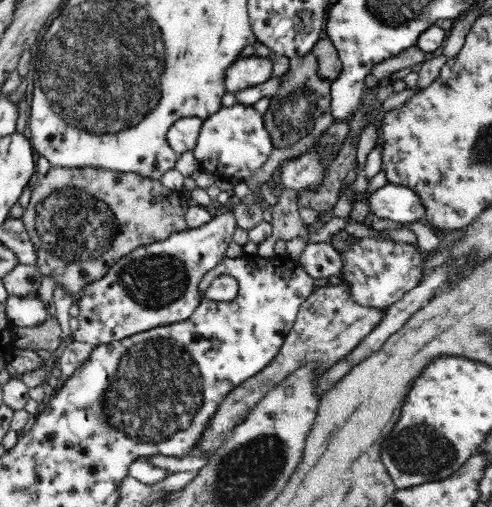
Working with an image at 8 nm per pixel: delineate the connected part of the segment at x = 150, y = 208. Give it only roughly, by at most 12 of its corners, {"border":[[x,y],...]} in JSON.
{"border":[[53,169],[21,220],[77,300],[124,254],[187,229],[132,173]]}

